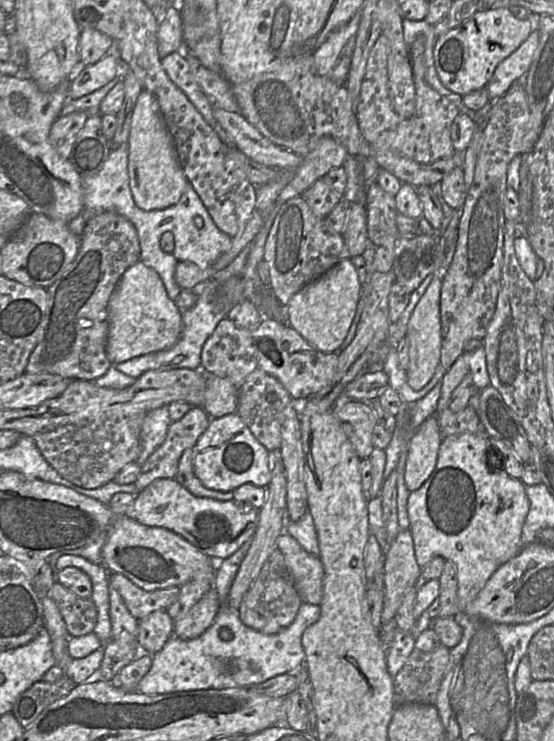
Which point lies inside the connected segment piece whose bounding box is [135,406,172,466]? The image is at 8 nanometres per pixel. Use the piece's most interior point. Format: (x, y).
(155, 425)

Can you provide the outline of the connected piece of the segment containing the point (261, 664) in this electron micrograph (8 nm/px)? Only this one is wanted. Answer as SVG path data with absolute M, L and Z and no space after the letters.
M251 539L231 556L217 562L213 587L222 604L212 625L194 639L182 640L172 635L164 647L152 655L151 668L138 683L135 692L159 695L254 686L278 675L294 673L304 664L302 636L320 618L321 605L302 602L294 621L288 627L268 635L246 626L240 619L239 609L231 608L226 602L231 584L250 544Z

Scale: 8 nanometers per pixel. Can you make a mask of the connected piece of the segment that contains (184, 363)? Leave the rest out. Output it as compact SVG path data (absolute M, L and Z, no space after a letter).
M248 245L228 266L201 283L203 285L198 288L198 300L196 304L188 310L183 310L181 313L182 331L177 343L173 347L163 351L136 356L113 366L120 372L134 378L138 378L141 374L149 370L169 370L173 368L200 369L202 362L201 354L205 342L212 335L217 325L227 316L225 312L221 312L223 304L220 303L222 303L223 295L218 295L218 286L233 276L241 277L244 282L252 280L245 275L249 253L250 247Z

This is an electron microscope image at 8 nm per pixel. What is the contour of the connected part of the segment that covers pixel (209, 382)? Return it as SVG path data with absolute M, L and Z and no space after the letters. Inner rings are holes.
M206 374L206 391L202 408L211 418L237 412L237 387L227 378Z

